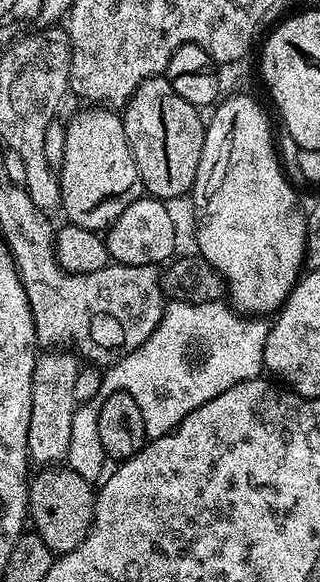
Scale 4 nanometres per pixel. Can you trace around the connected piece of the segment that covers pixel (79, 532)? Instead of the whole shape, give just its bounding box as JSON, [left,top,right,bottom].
[27,464,97,556]

